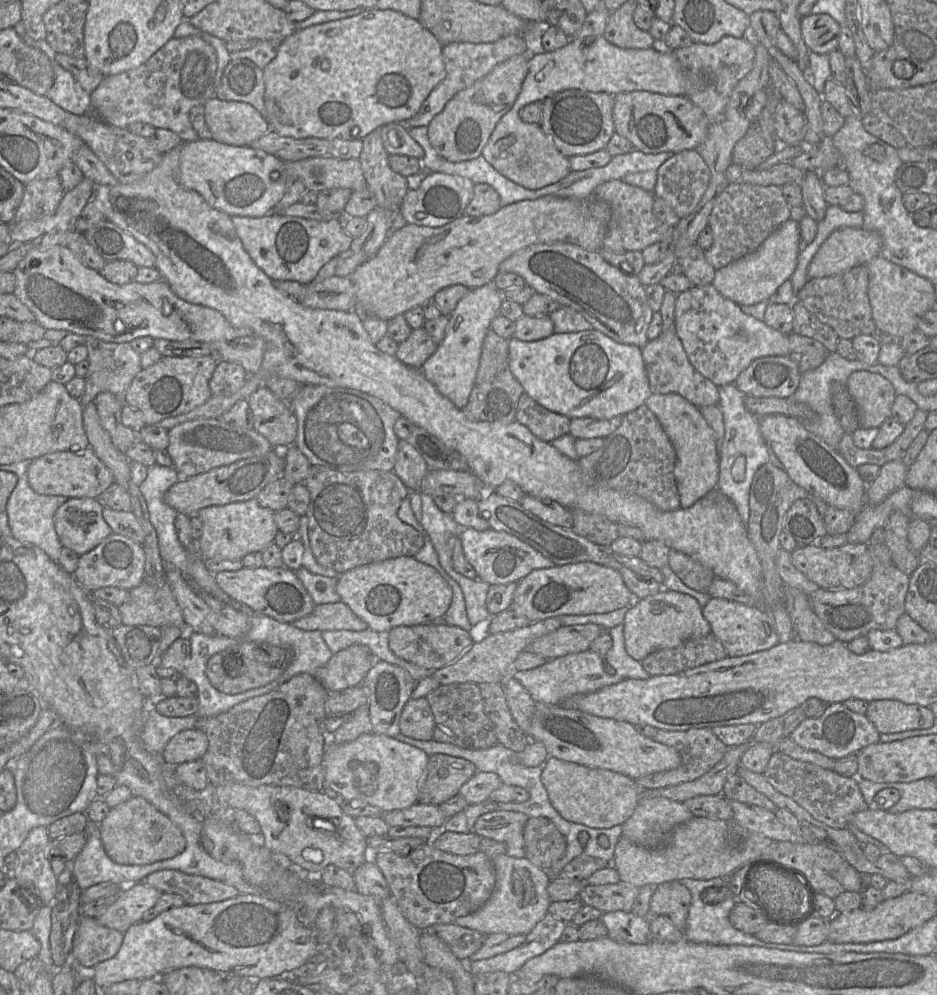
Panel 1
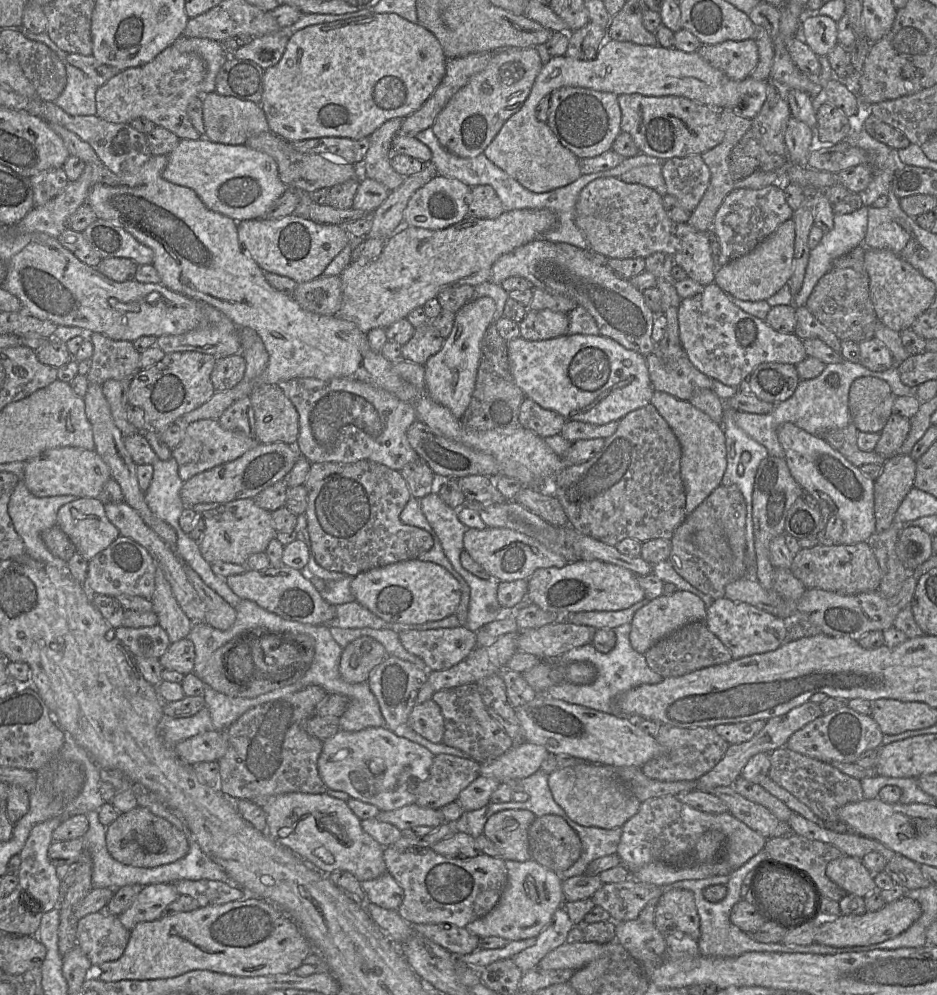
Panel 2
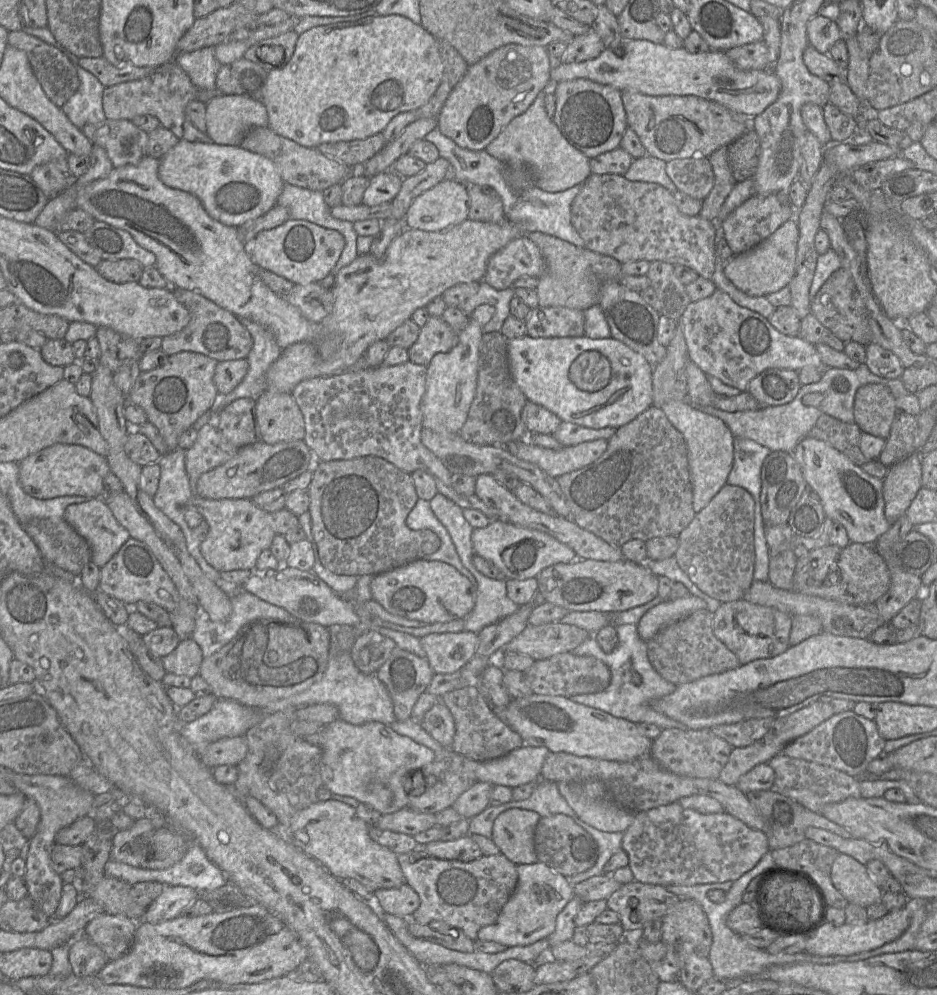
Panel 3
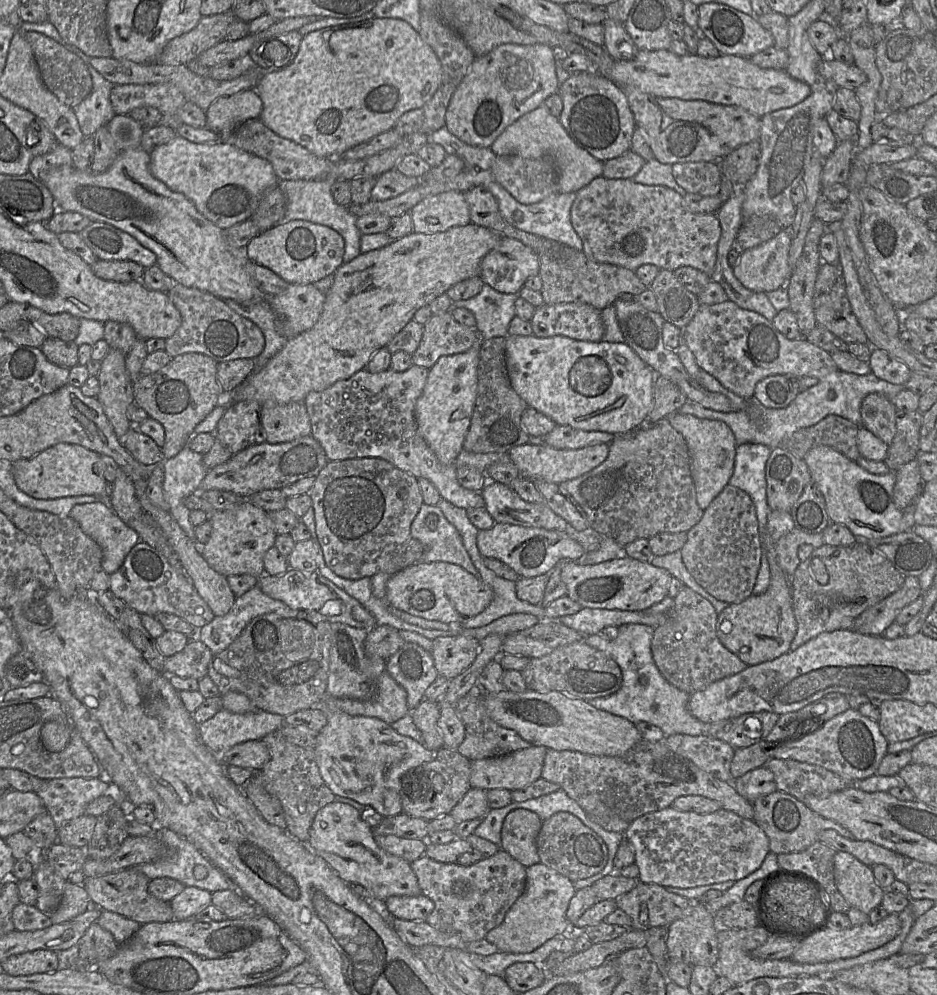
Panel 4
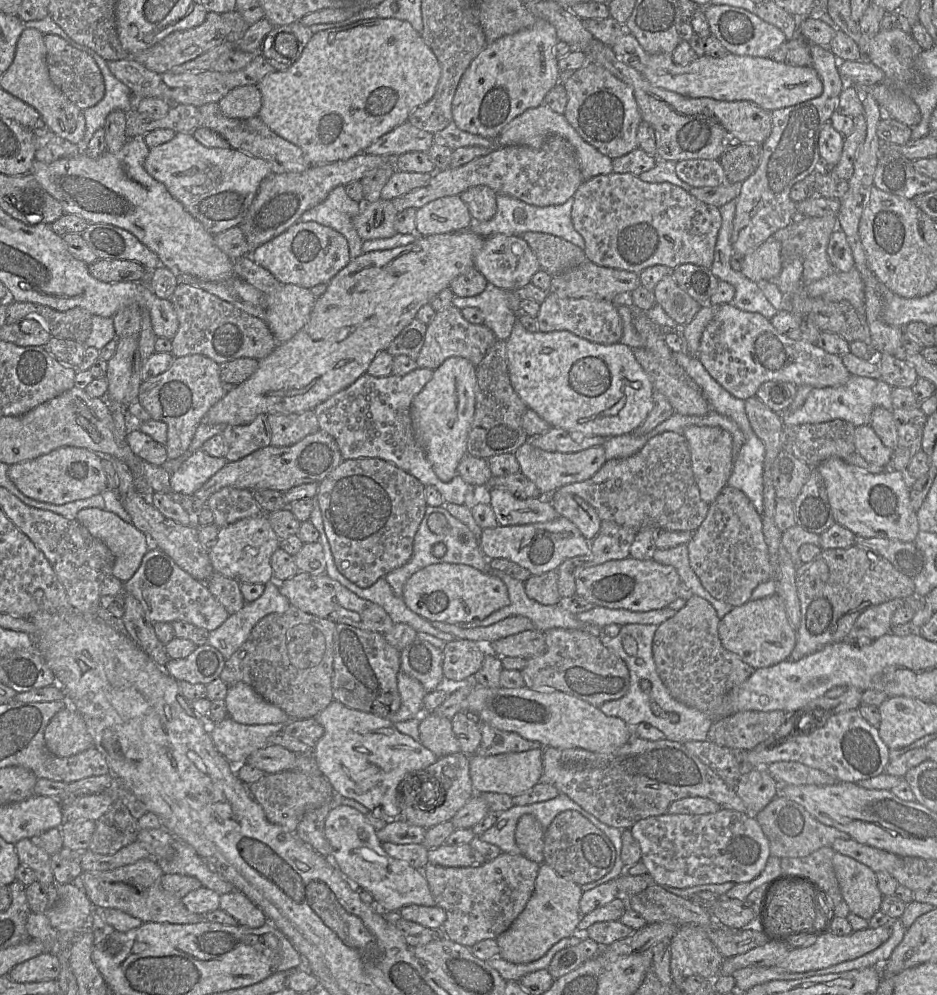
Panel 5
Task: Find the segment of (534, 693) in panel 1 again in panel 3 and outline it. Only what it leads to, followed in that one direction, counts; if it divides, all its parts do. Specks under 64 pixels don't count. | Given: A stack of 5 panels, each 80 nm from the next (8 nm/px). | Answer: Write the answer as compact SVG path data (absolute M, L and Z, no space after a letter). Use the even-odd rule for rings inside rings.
M624 624L616 626L616 630L618 644L611 652L604 652L595 636L589 637L571 652L577 656L593 656L604 662L611 672L610 685L602 692L579 694L568 698L576 703L600 709L614 717L623 718L635 724L654 724L661 730L669 728L688 729L682 723L653 709L653 701L671 694L677 686L664 679L649 662L647 641L644 641L639 636L637 625ZM634 673L638 673L642 678L642 683L638 686L632 681Z

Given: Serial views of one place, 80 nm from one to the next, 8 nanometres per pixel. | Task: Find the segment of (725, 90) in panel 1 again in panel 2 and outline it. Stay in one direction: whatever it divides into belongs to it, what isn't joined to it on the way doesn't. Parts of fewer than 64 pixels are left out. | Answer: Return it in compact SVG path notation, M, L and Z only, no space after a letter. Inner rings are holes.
M754 39L727 40L715 45L702 44L697 53L711 66L735 81L749 77L759 60L758 47Z

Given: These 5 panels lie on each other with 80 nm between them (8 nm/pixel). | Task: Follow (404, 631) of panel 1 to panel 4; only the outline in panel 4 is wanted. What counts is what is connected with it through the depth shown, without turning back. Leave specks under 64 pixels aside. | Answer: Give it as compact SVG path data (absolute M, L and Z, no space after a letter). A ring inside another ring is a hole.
M462 635L437 637L430 651L437 673L449 680L466 670L475 660L480 641Z

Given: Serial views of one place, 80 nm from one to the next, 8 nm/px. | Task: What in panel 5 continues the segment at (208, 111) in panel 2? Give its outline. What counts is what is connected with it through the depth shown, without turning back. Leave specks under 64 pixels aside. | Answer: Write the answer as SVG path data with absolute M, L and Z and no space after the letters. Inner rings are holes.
M257 85L240 86L218 101L221 113L234 119L249 119L258 115L262 97Z

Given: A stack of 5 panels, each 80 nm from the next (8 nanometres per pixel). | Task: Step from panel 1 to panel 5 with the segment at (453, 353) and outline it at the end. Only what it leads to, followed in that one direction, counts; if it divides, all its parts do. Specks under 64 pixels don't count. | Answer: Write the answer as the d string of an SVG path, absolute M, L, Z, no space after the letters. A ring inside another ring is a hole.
M450 357L433 370L431 380L412 400L414 435L443 482L451 481L458 474L458 464L467 453L468 432L475 413L476 381L476 367L470 361Z

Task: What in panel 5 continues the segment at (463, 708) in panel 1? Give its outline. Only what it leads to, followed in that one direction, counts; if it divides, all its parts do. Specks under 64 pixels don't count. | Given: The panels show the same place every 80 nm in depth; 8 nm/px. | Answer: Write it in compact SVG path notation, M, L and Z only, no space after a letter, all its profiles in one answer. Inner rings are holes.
M478 720L481 732L481 743L476 750L479 756L493 756L510 752L524 752L535 748L543 748L540 743L530 741L518 733L499 730Z

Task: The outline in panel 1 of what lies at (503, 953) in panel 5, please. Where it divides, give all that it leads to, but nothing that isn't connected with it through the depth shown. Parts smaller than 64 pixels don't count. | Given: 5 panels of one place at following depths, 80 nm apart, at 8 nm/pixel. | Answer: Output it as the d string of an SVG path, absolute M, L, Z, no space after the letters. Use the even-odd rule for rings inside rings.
M506 854L490 857L495 869L495 886L485 904L476 911L455 919L454 924L477 930L483 935L506 933L527 935L548 914L551 904L547 886L553 879L552 873L543 870L527 858L515 858Z

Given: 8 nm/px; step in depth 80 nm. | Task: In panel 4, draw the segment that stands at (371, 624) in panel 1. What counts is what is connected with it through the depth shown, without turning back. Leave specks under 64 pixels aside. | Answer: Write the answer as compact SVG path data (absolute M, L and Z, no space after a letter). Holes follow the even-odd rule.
M444 561L418 562L390 576L386 602L399 610L428 620L461 623L484 611L493 599L493 590L481 578L463 567Z

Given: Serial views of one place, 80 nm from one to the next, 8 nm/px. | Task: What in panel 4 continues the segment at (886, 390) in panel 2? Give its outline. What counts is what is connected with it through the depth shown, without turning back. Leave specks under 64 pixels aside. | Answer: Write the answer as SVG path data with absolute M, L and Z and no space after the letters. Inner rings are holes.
M869 393L861 402L860 412L861 425L890 444L896 432L896 407L893 401L881 393Z

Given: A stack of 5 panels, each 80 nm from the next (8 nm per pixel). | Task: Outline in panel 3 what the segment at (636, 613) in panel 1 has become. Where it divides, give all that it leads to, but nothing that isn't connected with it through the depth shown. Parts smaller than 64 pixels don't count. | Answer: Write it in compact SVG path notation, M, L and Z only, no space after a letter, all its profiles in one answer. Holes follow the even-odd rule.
M691 593L675 600L666 599L642 616L637 624L638 634L641 639L648 641L665 626L701 609L708 609L708 604Z

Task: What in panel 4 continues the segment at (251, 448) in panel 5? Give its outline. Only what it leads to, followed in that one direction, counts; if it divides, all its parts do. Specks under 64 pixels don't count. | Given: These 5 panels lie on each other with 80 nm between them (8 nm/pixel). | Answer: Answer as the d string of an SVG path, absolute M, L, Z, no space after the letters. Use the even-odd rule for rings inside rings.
M257 401L231 402L226 407L213 434L233 455L251 445L266 442L260 408Z

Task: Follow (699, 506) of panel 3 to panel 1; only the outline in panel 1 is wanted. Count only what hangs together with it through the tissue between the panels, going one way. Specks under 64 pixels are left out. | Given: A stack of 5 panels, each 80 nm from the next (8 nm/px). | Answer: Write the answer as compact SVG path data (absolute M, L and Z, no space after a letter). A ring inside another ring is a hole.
M675 393L652 394L644 404L649 408L670 439L676 452L674 476L682 508L691 507L696 501L715 490L719 478L719 452L711 427L699 408Z

